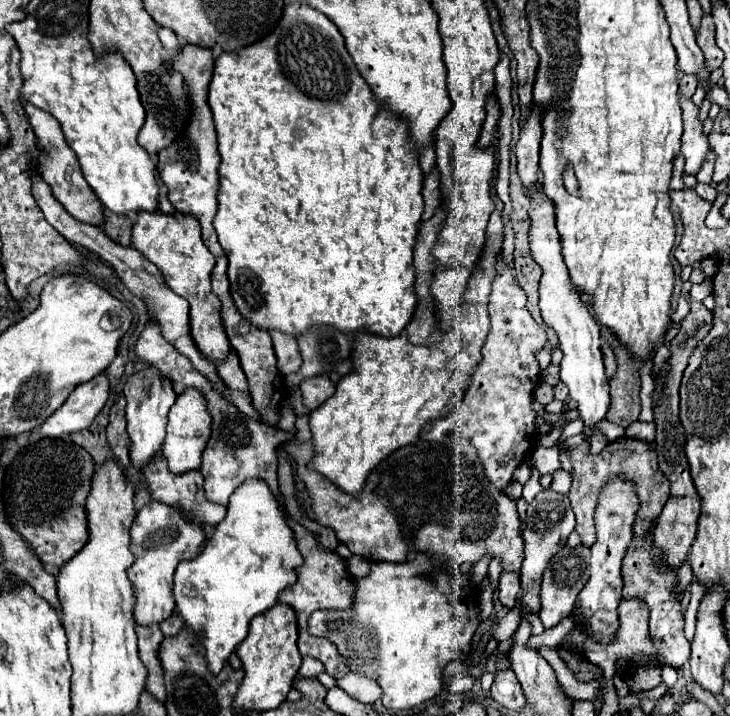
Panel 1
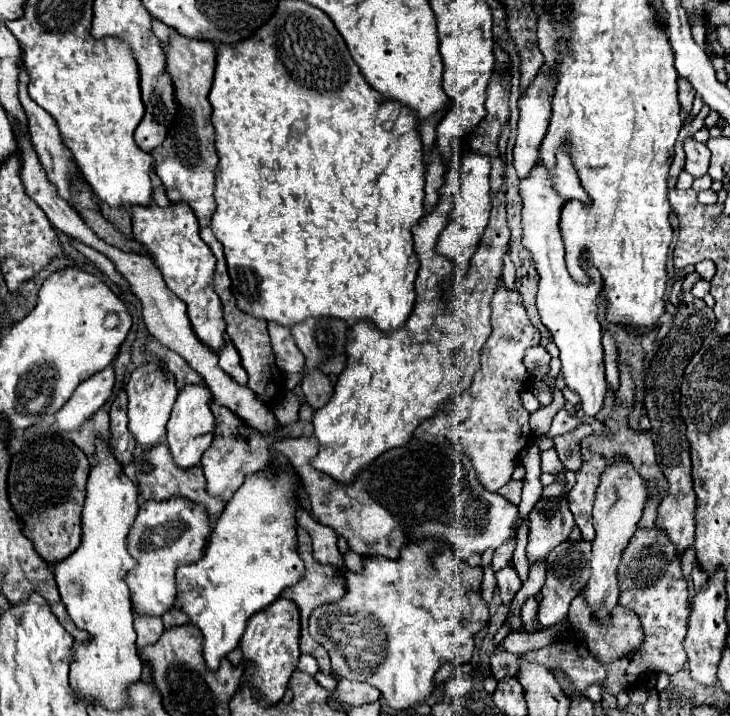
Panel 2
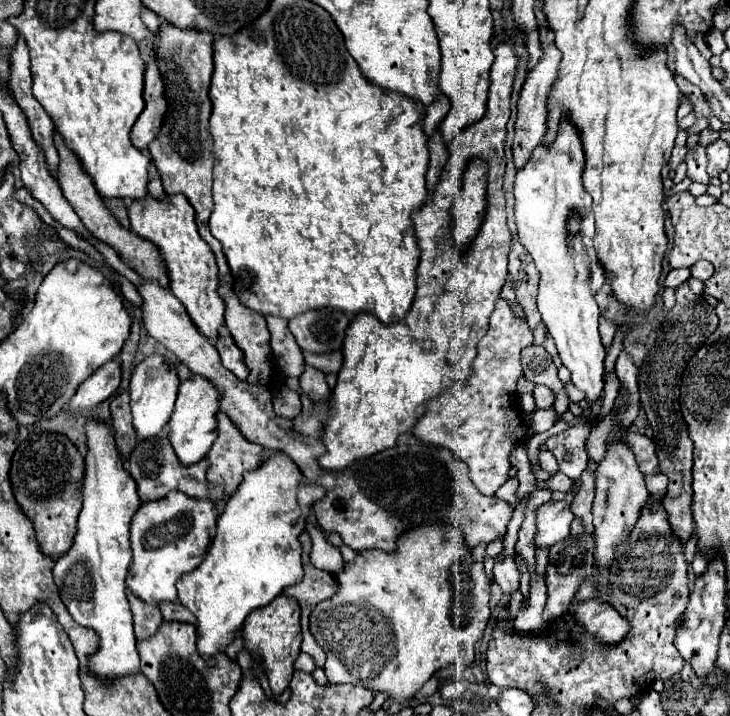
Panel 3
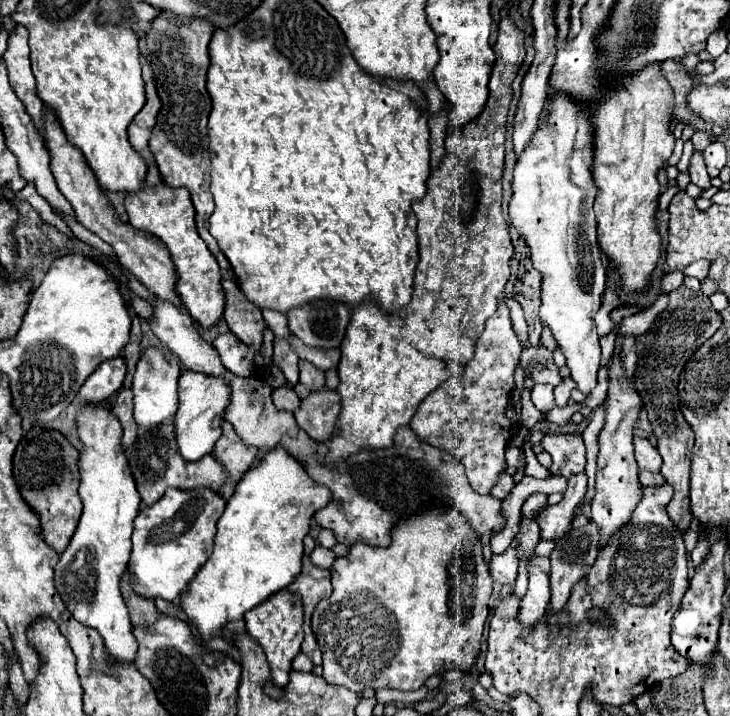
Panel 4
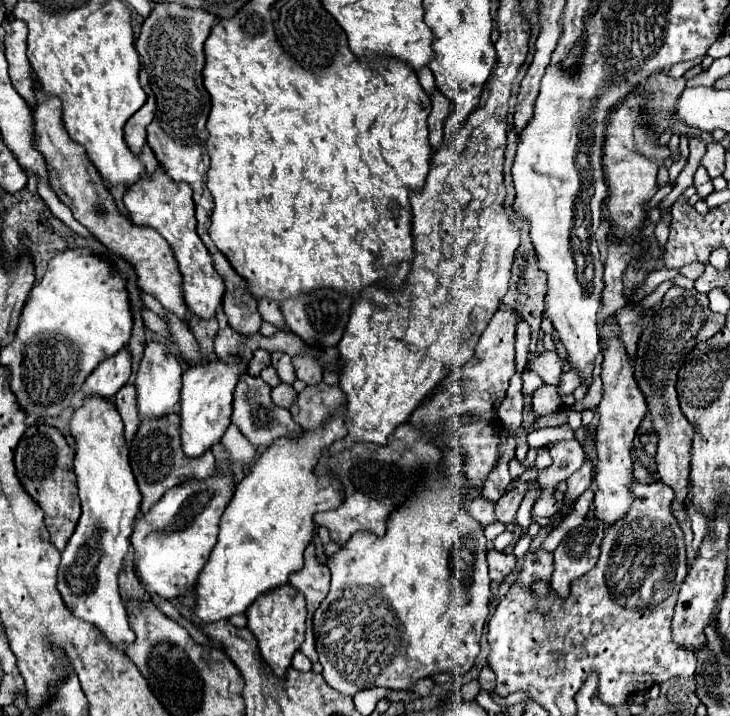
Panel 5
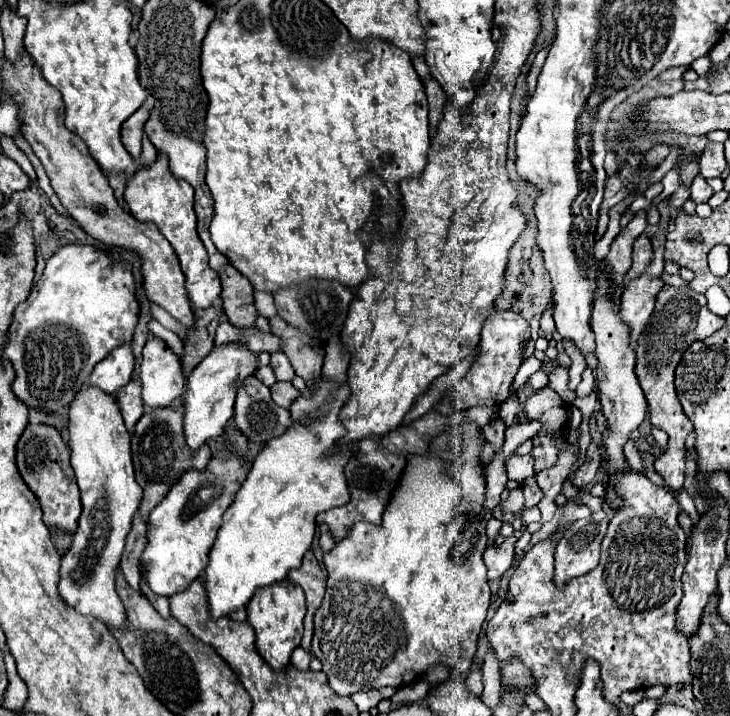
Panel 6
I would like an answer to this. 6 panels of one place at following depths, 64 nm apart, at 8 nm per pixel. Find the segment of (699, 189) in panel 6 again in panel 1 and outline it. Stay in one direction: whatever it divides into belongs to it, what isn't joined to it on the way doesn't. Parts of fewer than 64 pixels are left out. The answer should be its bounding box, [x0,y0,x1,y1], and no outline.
[680,96,708,174]

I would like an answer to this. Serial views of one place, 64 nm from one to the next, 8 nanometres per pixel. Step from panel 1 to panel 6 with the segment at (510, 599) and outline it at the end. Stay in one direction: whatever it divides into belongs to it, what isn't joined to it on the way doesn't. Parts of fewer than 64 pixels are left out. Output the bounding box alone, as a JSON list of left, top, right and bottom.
[482,536,516,580]

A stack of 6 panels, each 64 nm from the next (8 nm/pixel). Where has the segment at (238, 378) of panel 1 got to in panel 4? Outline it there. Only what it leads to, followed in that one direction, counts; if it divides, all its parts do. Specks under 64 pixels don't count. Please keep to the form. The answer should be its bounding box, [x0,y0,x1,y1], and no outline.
[214,332,252,377]

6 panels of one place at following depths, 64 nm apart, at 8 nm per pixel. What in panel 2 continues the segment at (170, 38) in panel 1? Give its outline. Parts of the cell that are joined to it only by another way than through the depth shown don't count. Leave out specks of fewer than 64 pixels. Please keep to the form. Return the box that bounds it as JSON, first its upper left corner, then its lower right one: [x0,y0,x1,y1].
[152,18,172,44]

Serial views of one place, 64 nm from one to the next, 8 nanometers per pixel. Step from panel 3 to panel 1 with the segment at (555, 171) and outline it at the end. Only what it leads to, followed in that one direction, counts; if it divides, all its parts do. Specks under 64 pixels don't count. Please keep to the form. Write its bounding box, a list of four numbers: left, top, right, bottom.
[524,166,610,428]

